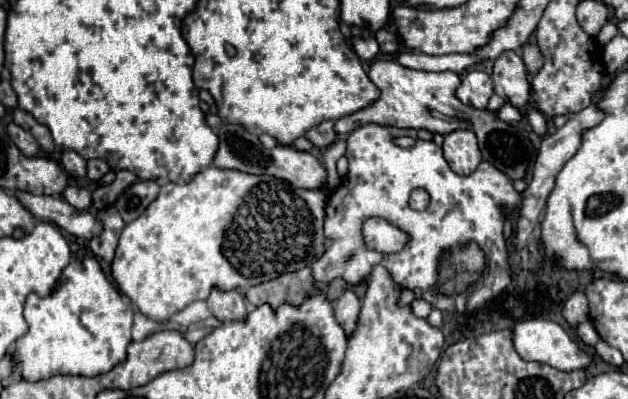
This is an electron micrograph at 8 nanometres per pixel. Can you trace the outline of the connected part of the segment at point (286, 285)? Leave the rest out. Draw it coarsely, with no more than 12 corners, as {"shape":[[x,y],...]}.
{"shape":[[310,268],[252,286],[246,298],[260,306],[300,304],[312,294]]}

